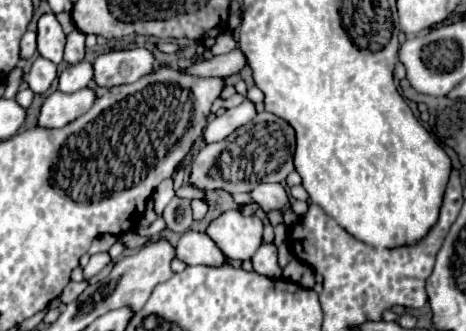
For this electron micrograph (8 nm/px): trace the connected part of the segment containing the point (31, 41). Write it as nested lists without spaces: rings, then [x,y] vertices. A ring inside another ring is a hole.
[[[28,30],[22,38],[22,44],[20,44],[20,56],[22,58],[32,58],[34,52],[36,52],[36,32]]]

